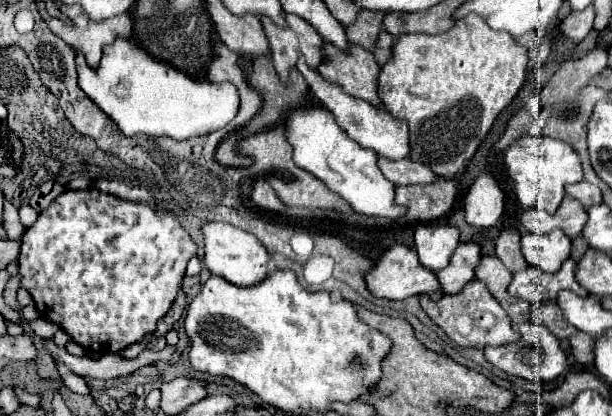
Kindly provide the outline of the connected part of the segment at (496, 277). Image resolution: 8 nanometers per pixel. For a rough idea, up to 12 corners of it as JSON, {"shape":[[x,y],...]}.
{"shape":[[481,257],[477,279],[503,301],[511,273],[497,257]]}

